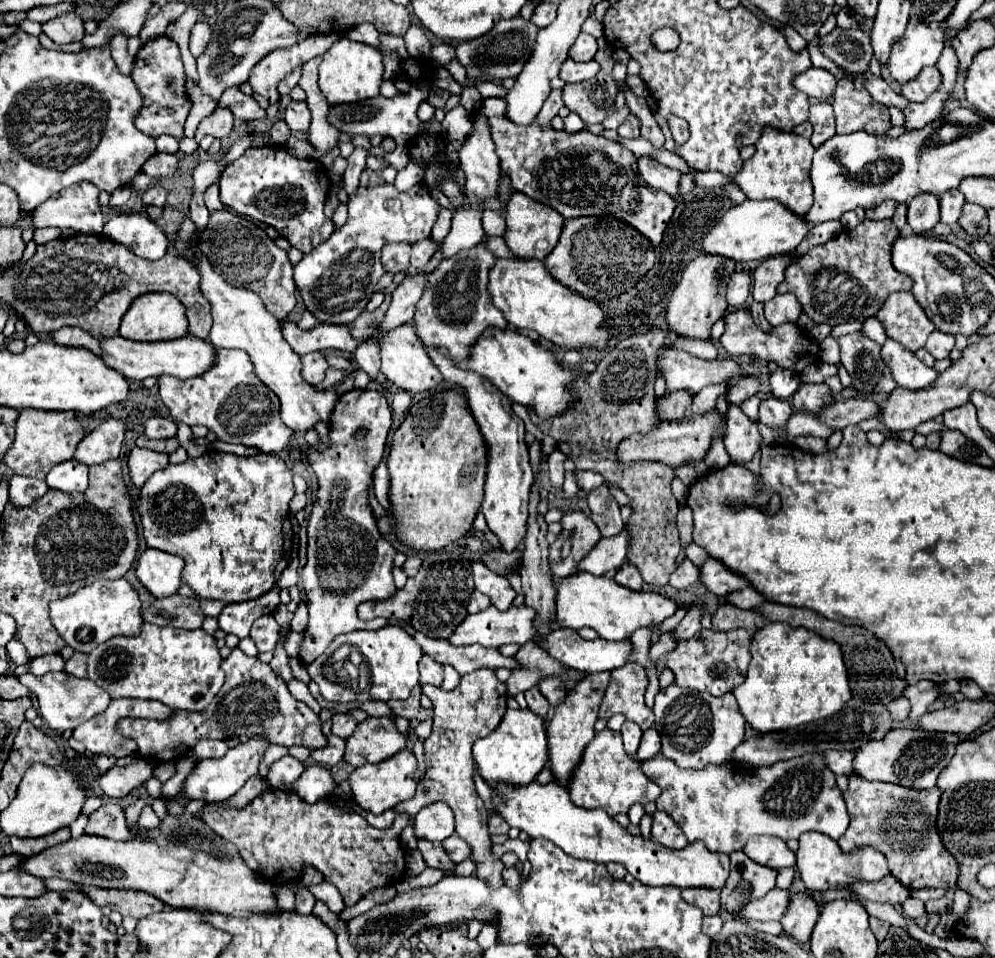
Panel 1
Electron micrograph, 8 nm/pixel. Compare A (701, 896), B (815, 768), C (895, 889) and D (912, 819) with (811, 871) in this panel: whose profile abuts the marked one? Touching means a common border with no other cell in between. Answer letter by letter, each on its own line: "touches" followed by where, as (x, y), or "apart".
A: apart
B: touches (818, 832)
C: touches (868, 881)
D: touches (868, 846)

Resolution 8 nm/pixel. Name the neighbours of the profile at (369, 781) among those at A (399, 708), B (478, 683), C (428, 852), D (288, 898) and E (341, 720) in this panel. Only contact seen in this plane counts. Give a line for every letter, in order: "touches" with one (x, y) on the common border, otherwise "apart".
A: apart
B: touches (389, 808)
C: apart
D: apart
E: apart

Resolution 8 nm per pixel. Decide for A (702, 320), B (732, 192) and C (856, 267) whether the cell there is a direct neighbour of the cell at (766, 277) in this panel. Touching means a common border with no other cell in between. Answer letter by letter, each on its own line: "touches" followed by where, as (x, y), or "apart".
A: apart
B: apart
C: touches (784, 273)

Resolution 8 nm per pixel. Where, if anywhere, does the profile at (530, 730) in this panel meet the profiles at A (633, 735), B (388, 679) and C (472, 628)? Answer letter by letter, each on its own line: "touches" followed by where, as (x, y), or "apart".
A: apart
B: apart
C: apart

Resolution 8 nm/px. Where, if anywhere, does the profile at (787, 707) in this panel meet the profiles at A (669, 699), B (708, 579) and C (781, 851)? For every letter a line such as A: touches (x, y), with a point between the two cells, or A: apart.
A: touches (738, 706)
B: apart
C: apart

